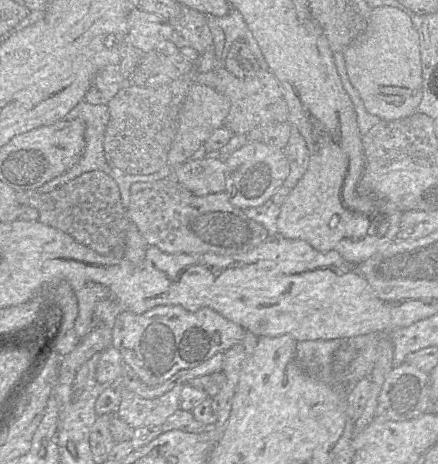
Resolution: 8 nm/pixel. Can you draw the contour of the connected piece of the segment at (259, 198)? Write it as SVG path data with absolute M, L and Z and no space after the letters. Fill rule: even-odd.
M249 141L223 161L226 174L225 193L230 203L242 210L267 202L288 176L290 167L284 149L259 141Z

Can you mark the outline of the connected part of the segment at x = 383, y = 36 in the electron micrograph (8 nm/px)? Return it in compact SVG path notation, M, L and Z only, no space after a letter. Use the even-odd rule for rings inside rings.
M389 6L371 8L365 30L342 52L348 78L368 113L394 121L417 111L422 98L419 38L405 11Z

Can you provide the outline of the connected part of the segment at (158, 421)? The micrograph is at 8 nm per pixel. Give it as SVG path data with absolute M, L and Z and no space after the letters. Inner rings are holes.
M177 385L160 397L146 399L122 389L122 402L117 416L134 429L143 426L161 426L179 409L183 385Z

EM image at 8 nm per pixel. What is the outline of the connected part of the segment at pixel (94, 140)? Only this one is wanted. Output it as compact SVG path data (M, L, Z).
M84 99L80 100L66 115L68 118L80 118L83 120L85 125L85 148L80 160L69 170L64 172L62 175L57 176L56 178L46 182L45 184L41 185L40 187L36 188L36 192L50 192L55 190L65 184L67 184L72 179L84 174L85 172L92 172L92 171L102 171L105 174L111 176L121 194L121 200L123 206L127 209L130 201L130 188L133 184L143 182L146 183L148 181L155 181L158 179L167 179L167 177L172 176L172 167L168 164L163 168L154 172L152 174L147 175L131 175L126 174L123 171L112 167L105 156L104 152L104 135L106 132L107 124L109 121L109 114L108 114L108 107L105 104L89 104Z

